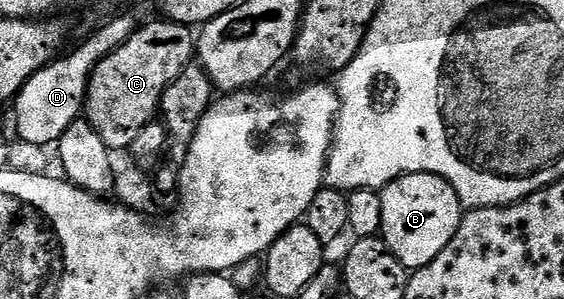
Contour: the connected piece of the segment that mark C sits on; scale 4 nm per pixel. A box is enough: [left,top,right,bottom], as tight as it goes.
[85,20,197,152]

